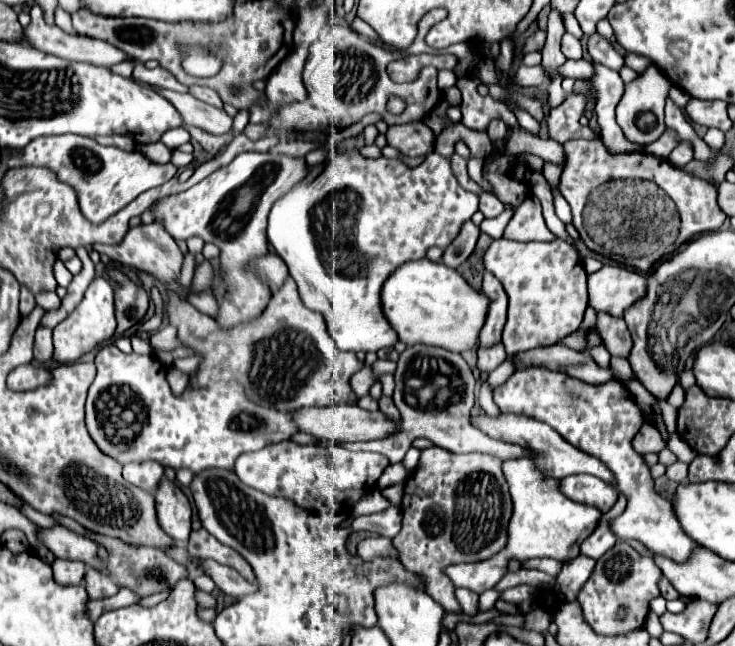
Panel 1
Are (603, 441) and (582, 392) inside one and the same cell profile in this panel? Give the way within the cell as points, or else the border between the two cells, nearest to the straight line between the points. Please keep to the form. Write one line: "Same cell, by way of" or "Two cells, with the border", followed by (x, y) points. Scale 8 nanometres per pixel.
Same cell, by way of (604, 414)

